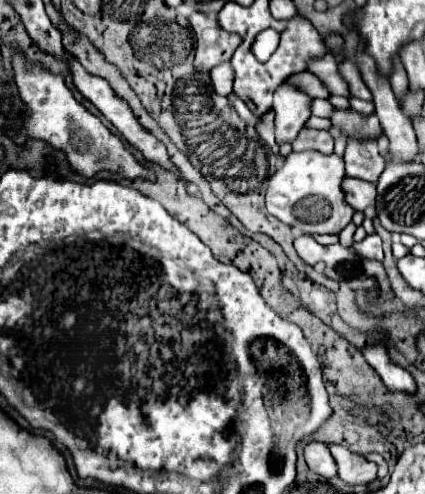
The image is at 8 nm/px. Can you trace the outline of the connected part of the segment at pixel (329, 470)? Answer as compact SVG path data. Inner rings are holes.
M309 443L305 447L305 461L309 465L311 471L315 471L321 477L335 477L337 475L337 467L335 467L335 459L331 457L331 451L325 443Z

